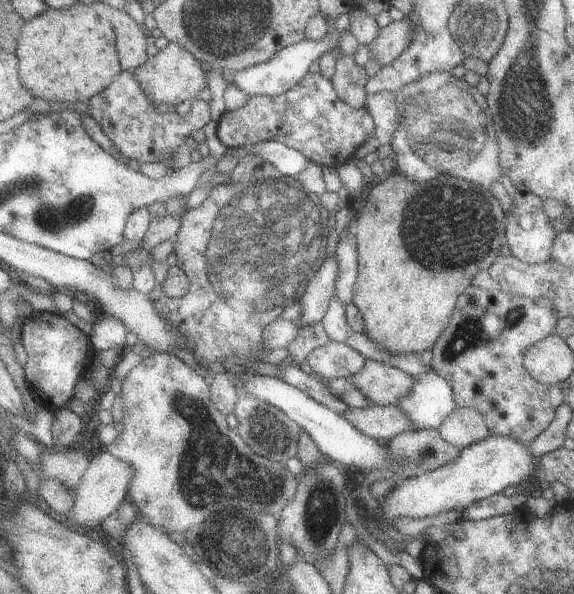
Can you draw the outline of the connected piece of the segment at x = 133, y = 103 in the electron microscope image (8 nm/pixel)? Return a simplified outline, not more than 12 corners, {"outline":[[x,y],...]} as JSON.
{"outline":[[123,70],[88,114],[128,158],[164,162],[198,130],[210,103],[180,116]]}

